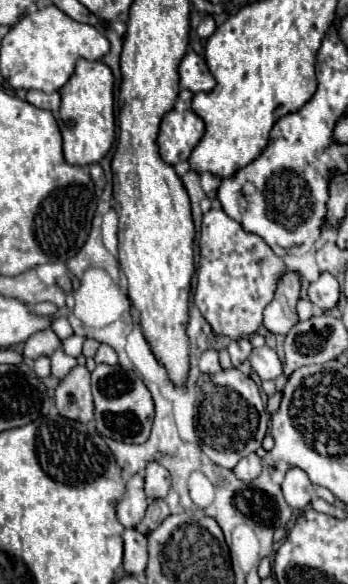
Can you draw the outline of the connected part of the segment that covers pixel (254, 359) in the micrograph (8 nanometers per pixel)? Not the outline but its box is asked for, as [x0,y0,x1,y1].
[249,346,283,380]

